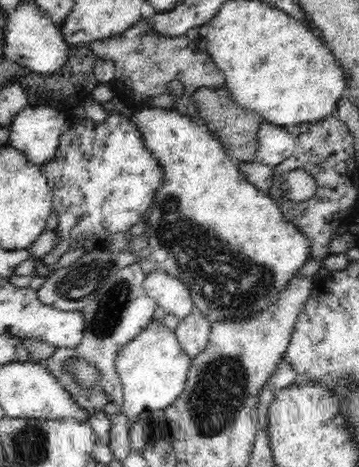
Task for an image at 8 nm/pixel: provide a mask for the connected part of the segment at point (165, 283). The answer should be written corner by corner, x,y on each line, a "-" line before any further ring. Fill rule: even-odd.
163,268
149,272
143,286
147,295
153,298
158,306
164,307
166,315
174,314
182,321
195,310
187,286
167,274

